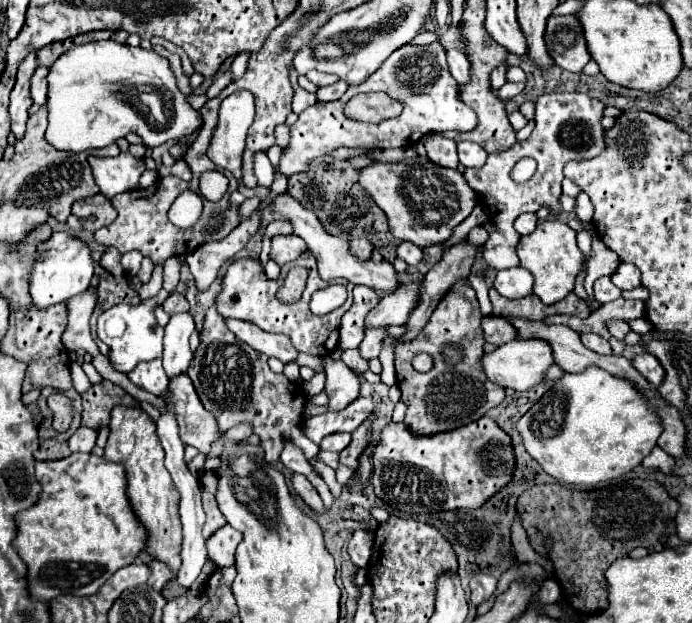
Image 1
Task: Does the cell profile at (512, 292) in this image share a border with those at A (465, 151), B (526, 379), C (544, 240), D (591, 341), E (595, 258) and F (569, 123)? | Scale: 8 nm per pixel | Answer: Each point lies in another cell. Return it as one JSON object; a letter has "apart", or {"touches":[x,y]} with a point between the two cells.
{"A":"apart","B":"apart","C":{"touches":[531,273]},"D":"apart","E":"apart","F":{"touches":[508,267]}}

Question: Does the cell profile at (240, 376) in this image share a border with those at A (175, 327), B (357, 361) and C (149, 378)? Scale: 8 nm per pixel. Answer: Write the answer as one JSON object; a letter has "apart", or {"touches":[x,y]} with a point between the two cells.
{"A":{"touches":[190,362]},"B":"apart","C":"apart"}

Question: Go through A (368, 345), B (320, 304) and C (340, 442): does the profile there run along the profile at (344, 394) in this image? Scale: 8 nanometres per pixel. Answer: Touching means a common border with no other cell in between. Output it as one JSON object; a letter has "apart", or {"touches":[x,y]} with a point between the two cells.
{"A":"apart","B":"apart","C":"apart"}

